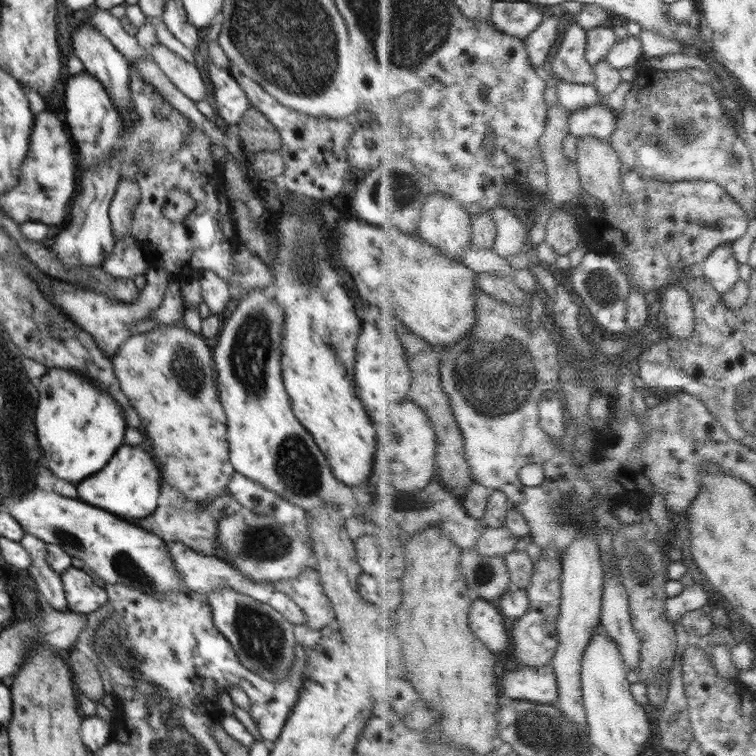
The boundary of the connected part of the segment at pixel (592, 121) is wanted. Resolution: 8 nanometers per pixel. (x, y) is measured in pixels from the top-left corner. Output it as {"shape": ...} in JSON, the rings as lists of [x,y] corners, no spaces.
{"shape":[[[606,104],[592,105],[576,111],[571,116],[571,132],[577,137],[597,136],[609,140],[616,132],[619,116]]]}

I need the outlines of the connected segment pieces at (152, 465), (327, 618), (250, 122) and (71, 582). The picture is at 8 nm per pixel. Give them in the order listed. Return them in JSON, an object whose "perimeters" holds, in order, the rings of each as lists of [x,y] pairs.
{"perimeters":[[[[122,444],[100,472],[77,483],[77,498],[122,518],[143,519],[158,507],[161,473],[155,459],[144,446]]],[[[308,567],[291,579],[274,583],[278,590],[285,592],[303,611],[308,628],[322,629],[335,619],[331,600],[326,596],[319,573]]],[[[250,106],[237,126],[245,152],[280,151],[281,136],[277,128],[257,108]]],[[[71,566],[60,575],[70,611],[87,615],[107,602],[104,585],[89,571]]]]}

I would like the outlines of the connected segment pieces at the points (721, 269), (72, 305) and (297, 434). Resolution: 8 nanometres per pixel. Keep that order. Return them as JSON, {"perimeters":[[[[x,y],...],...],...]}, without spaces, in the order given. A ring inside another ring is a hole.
{"perimeters":[[[[732,245],[719,246],[702,266],[706,279],[720,294],[732,292],[741,280],[741,265]]],[[[150,265],[146,277],[147,285],[140,297],[132,303],[122,303],[116,296],[108,297],[86,288],[79,289],[74,283],[71,283],[71,280],[67,283],[68,280],[60,279],[52,279],[52,283],[54,283],[52,299],[58,303],[58,308],[63,313],[67,313],[72,321],[76,321],[80,325],[81,330],[94,337],[103,355],[107,359],[112,359],[125,340],[131,337],[130,328],[139,322],[152,320],[152,312],[162,304],[164,296],[166,296],[166,288],[169,284],[169,273],[166,268],[156,268]]],[[[256,288],[248,291],[236,304],[236,309],[228,319],[222,321],[222,332],[218,336],[218,343],[214,348],[217,390],[220,403],[226,412],[227,439],[229,444],[229,459],[236,474],[261,484],[266,490],[271,490],[284,500],[306,510],[314,510],[321,504],[335,504],[347,520],[357,517],[367,508],[364,498],[347,484],[340,484],[324,454],[318,450],[318,445],[308,431],[292,414],[290,397],[282,386],[280,376],[280,332],[284,324],[282,309],[273,296],[273,288]]]]}

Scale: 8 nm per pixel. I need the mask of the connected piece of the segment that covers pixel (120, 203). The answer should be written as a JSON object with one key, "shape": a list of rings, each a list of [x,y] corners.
{"shape":[[[131,180],[119,181],[109,206],[111,230],[113,231],[115,244],[130,236],[129,228],[132,222],[133,210],[140,199],[141,190],[136,182]]]}

